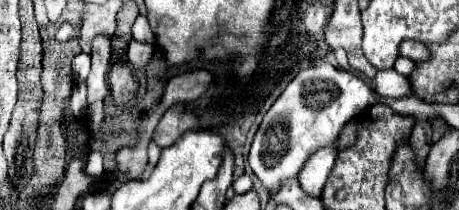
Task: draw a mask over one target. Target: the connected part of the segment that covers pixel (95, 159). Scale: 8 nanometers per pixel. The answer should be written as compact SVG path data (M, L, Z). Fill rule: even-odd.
M92 151L88 155L88 163L86 163L86 173L92 175L92 177L100 177L104 173L104 167L102 167L102 155L98 151Z

